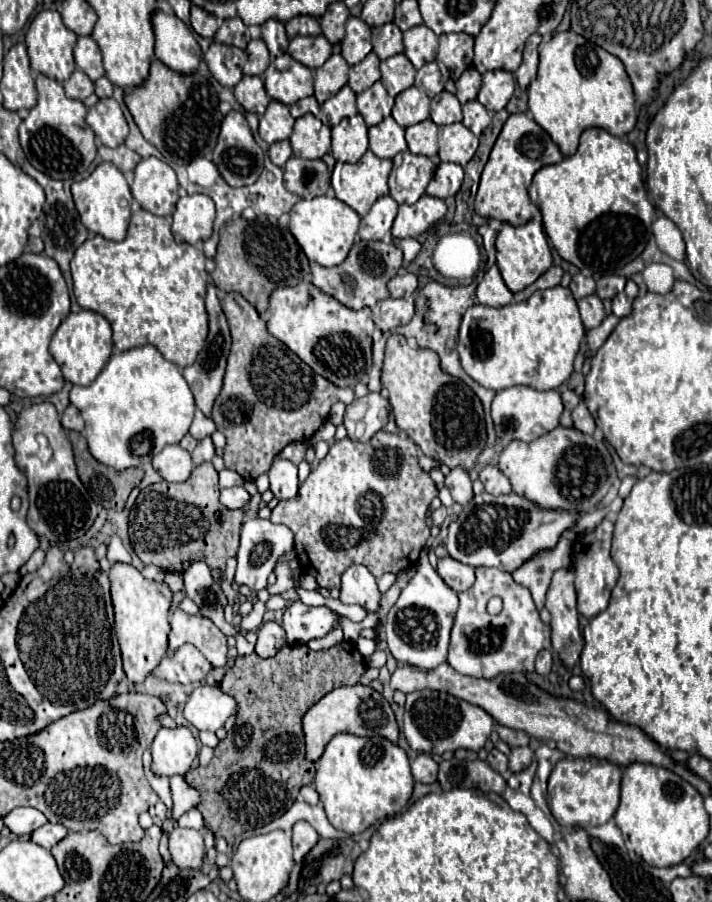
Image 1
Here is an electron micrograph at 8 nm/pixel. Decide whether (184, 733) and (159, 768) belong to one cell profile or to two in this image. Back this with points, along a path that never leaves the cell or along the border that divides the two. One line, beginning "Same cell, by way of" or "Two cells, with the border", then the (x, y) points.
Same cell, by way of (169, 751)

